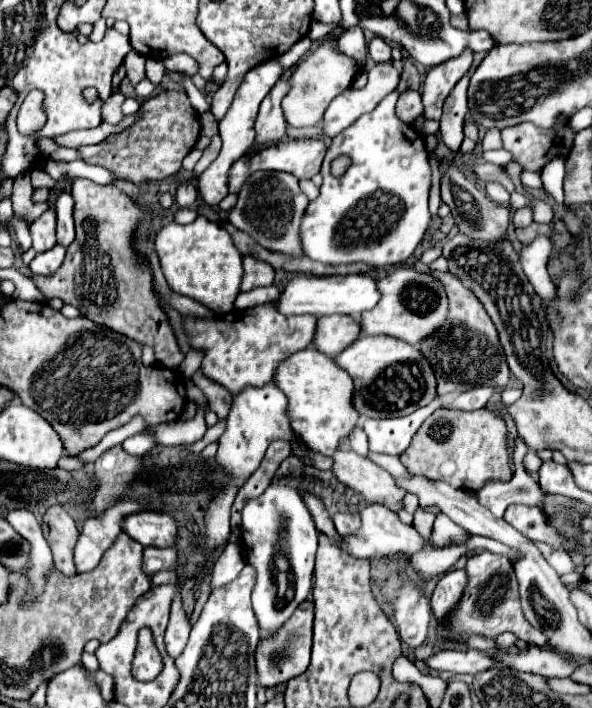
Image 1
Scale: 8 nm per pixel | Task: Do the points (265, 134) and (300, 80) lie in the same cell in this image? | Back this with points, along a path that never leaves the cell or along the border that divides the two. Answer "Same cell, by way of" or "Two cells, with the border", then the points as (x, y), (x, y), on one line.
Two cells, with the border (288, 126), (288, 123), (285, 121), (284, 113), (282, 110), (282, 100), (288, 95), (288, 92), (291, 90), (290, 79)

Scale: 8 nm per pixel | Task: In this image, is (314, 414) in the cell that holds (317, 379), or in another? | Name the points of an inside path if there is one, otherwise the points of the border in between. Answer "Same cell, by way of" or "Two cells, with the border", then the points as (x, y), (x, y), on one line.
Same cell, by way of (316, 397)

